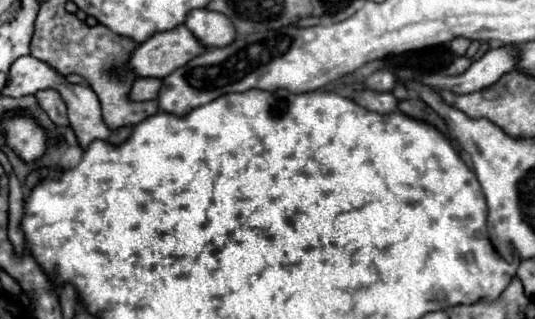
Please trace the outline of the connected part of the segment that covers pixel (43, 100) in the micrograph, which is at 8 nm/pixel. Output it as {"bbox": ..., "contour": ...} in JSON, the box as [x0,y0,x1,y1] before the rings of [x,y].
{"bbox":[35,90,69,126],"contour":[[[41,90],[35,94],[39,106],[49,114],[49,118],[53,120],[55,126],[67,126],[69,120],[67,120],[67,108],[65,108],[65,102],[61,100],[59,92],[57,90]]]}

